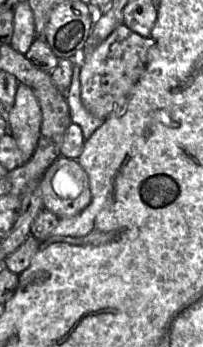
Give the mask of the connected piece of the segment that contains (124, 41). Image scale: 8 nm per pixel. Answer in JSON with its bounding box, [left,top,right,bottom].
[80,24,153,120]

